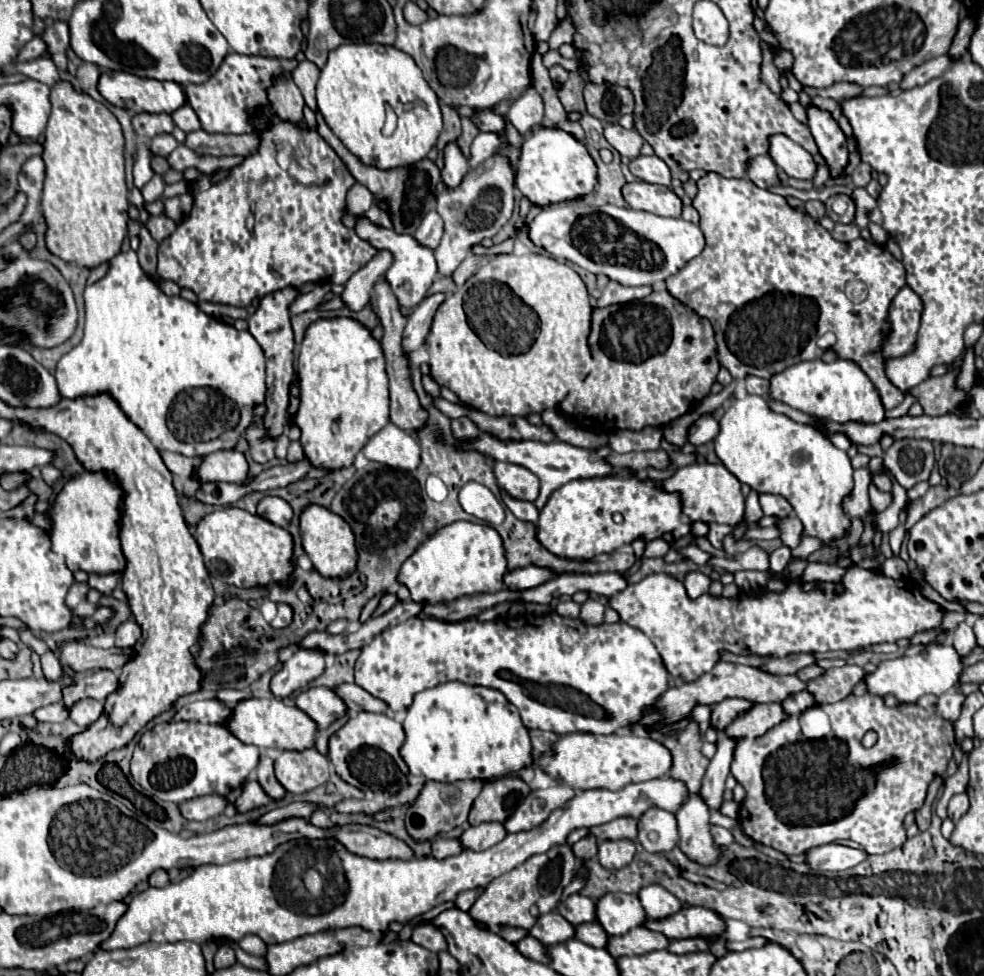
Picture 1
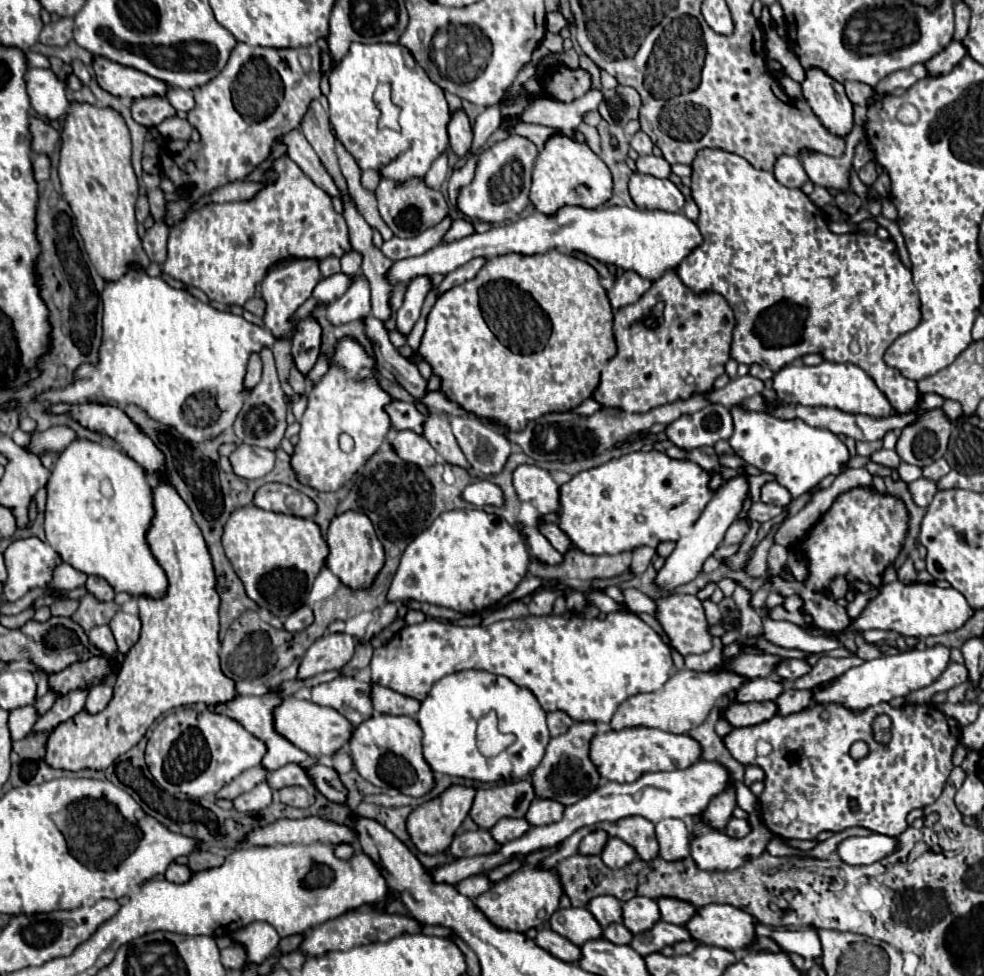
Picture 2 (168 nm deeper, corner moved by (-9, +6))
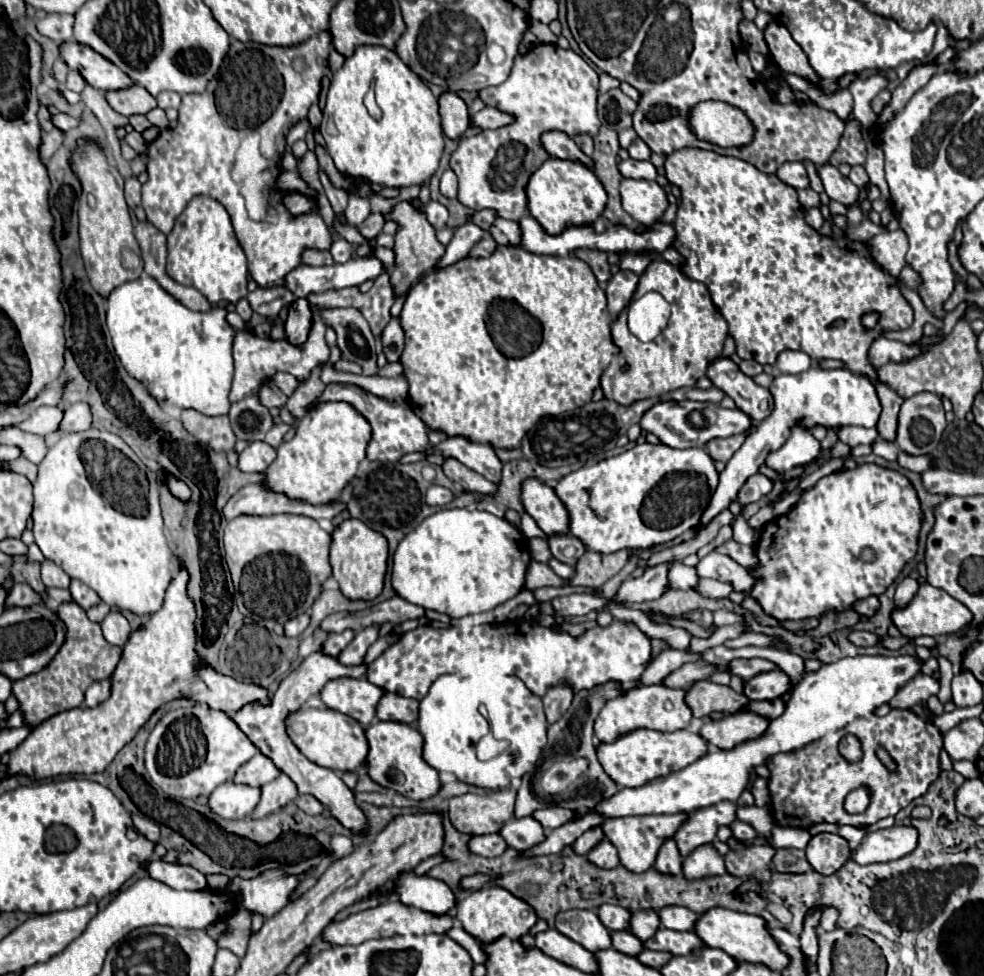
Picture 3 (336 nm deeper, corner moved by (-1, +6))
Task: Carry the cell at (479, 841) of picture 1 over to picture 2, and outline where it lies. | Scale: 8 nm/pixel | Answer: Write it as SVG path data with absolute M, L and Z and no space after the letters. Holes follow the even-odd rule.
M502 818L492 830L490 834L494 836L496 842L504 844L510 840L516 840L520 836L524 836L530 830L530 824L524 822L524 818Z

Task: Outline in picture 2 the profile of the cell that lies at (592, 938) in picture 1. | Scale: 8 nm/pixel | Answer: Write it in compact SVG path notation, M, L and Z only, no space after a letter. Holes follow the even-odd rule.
M610 924L604 928L604 938L614 944L628 944L632 942L632 932L624 924Z

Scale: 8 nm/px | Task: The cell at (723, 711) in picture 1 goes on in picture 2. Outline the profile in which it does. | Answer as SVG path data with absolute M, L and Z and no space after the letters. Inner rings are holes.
M754 678L746 680L744 686L736 692L738 702L766 702L766 700L776 700L782 694L784 684L774 678Z

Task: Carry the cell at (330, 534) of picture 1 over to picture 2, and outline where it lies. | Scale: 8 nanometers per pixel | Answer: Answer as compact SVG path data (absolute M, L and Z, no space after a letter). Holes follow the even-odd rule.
M344 512L336 516L326 532L326 542L330 546L330 554L326 566L340 578L340 582L352 590L364 590L372 586L376 574L380 574L384 566L384 546L376 538L374 526L370 518L362 512Z

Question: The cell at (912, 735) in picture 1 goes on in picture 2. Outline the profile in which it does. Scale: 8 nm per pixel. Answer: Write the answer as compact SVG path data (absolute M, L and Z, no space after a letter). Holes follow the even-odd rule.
M882 702L864 712L850 712L840 704L812 704L808 710L790 716L776 714L756 726L732 728L722 740L738 762L760 766L766 772L766 788L758 796L758 810L776 836L814 840L822 830L840 832L852 826L900 836L908 828L906 816L910 810L938 800L954 768L952 752L960 742L960 724L932 704L892 708ZM822 710L828 710L828 722L820 716ZM880 714L888 714L892 720L888 744L874 742L872 722ZM852 738L864 738L870 746L870 754L864 760L850 758ZM758 740L766 740L772 746L768 756L754 752ZM850 798L858 800L858 810L850 808Z

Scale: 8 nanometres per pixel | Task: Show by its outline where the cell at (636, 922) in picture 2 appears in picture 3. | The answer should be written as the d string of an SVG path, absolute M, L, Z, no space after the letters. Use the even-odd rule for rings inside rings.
M638 910L638 912L632 912L632 918L630 918L630 932L638 938L638 940L648 940L652 938L652 934L658 930L660 926L660 918L654 910Z

